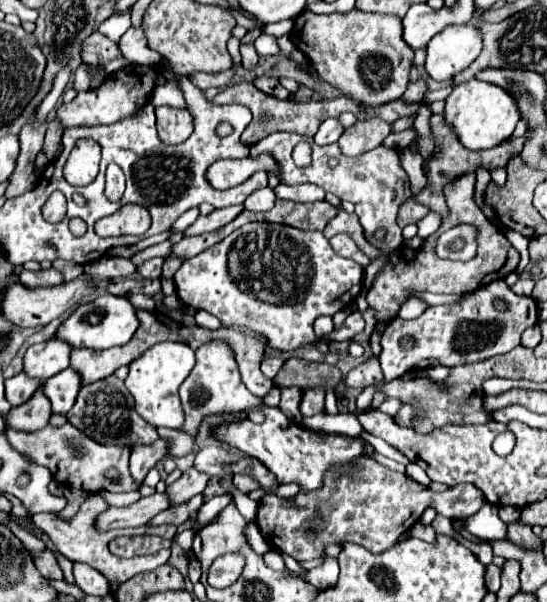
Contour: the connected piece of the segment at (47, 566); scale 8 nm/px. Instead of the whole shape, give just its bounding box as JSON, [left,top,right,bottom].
[34,548,64,580]

